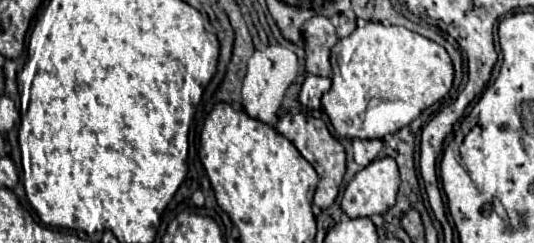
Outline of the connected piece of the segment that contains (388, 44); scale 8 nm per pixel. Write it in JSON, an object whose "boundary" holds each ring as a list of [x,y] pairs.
{"boundary":[[[368,21],[332,47],[332,87],[322,95],[322,107],[330,117],[338,137],[370,139],[364,133],[360,113],[376,97],[384,101],[406,101],[418,113],[440,101],[452,89],[454,67],[446,49],[406,27]]]}

